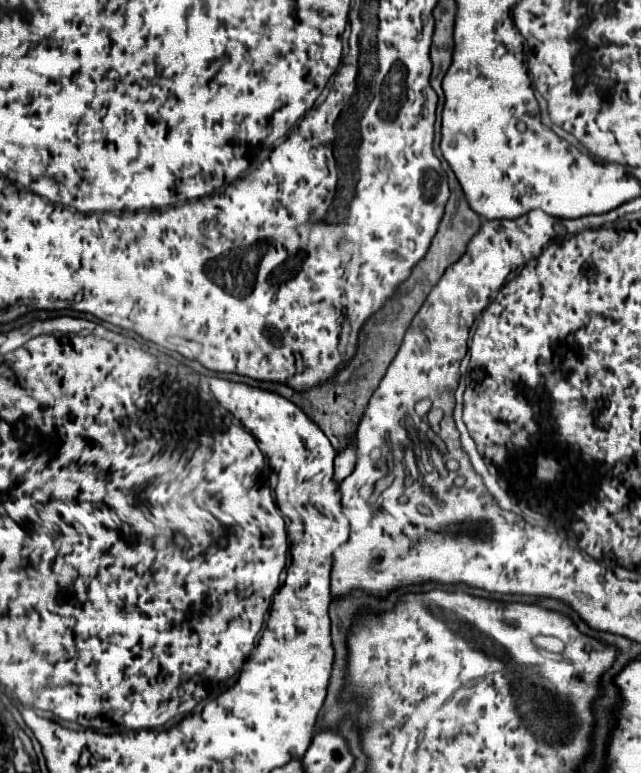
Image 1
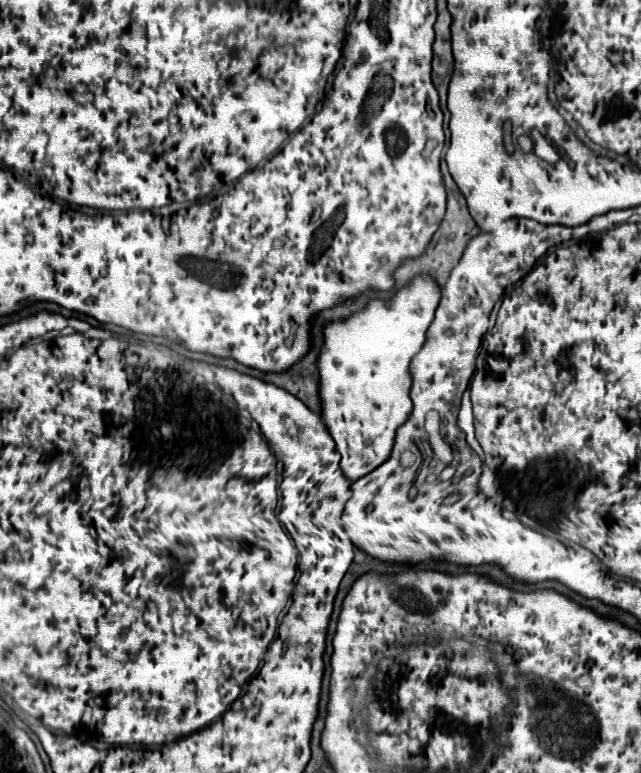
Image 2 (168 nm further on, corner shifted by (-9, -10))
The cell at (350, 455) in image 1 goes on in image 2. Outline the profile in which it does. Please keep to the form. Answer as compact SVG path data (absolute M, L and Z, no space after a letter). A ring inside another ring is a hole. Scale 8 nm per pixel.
M432 276L414 278L406 286L402 286L388 300L368 300L362 310L352 312L346 320L334 320L324 324L324 346L318 354L318 396L322 404L322 422L326 424L328 434L336 442L336 450L342 454L340 468L346 478L358 480L384 464L392 452L396 430L408 420L412 414L410 400L410 362L422 350L426 332L434 320L434 312L442 298L442 290Z

